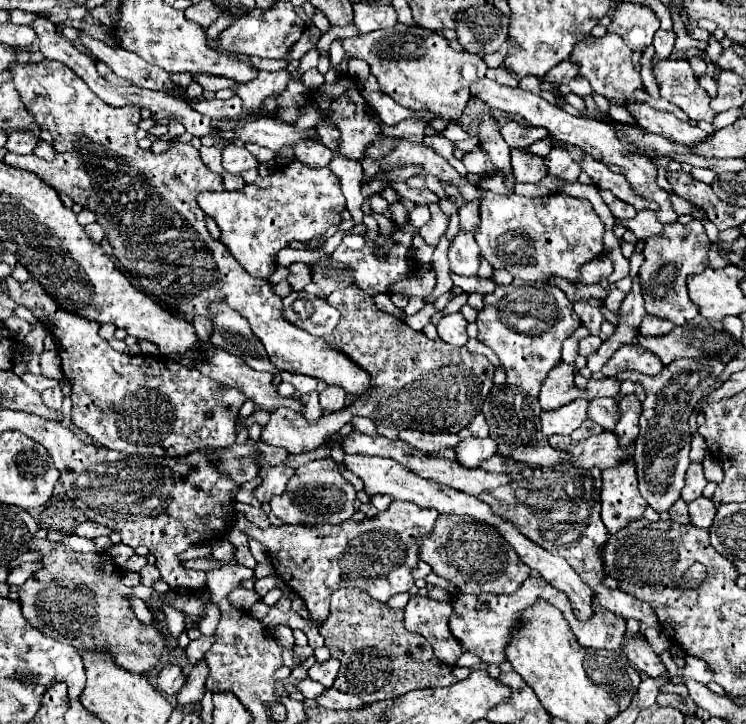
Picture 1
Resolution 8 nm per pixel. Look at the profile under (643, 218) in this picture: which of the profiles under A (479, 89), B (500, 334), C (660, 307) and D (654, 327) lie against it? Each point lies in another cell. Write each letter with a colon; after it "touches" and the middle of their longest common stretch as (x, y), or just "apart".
A: touches (658, 218)
B: apart
C: touches (656, 234)
D: apart

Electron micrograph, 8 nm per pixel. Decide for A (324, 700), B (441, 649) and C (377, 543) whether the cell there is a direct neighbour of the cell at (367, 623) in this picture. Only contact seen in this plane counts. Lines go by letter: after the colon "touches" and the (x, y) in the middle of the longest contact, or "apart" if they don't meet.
A: touches (348, 693)
B: touches (427, 640)
C: touches (350, 587)

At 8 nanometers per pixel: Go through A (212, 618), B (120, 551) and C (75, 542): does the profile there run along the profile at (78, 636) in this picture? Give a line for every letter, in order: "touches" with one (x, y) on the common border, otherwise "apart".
A: apart
B: touches (113, 561)
C: touches (75, 550)

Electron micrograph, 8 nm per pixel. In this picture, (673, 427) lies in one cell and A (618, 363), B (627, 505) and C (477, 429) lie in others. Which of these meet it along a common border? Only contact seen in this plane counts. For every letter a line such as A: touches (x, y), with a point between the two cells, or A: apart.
A: touches (656, 372)
B: touches (638, 484)
C: apart

